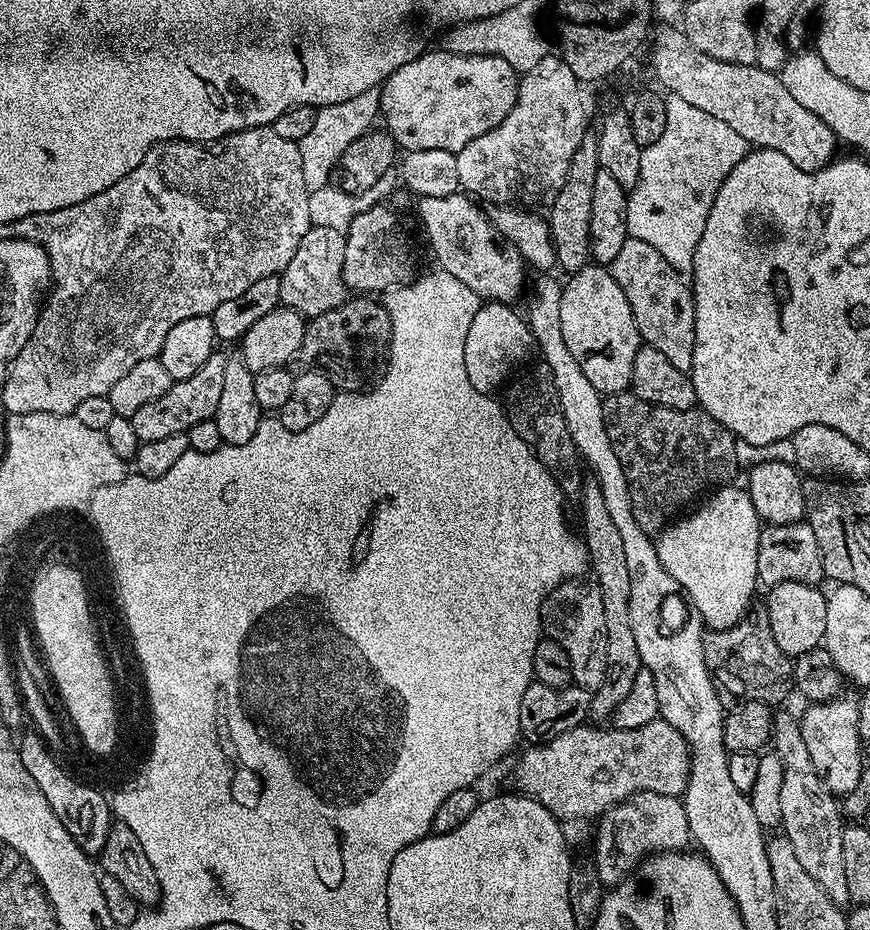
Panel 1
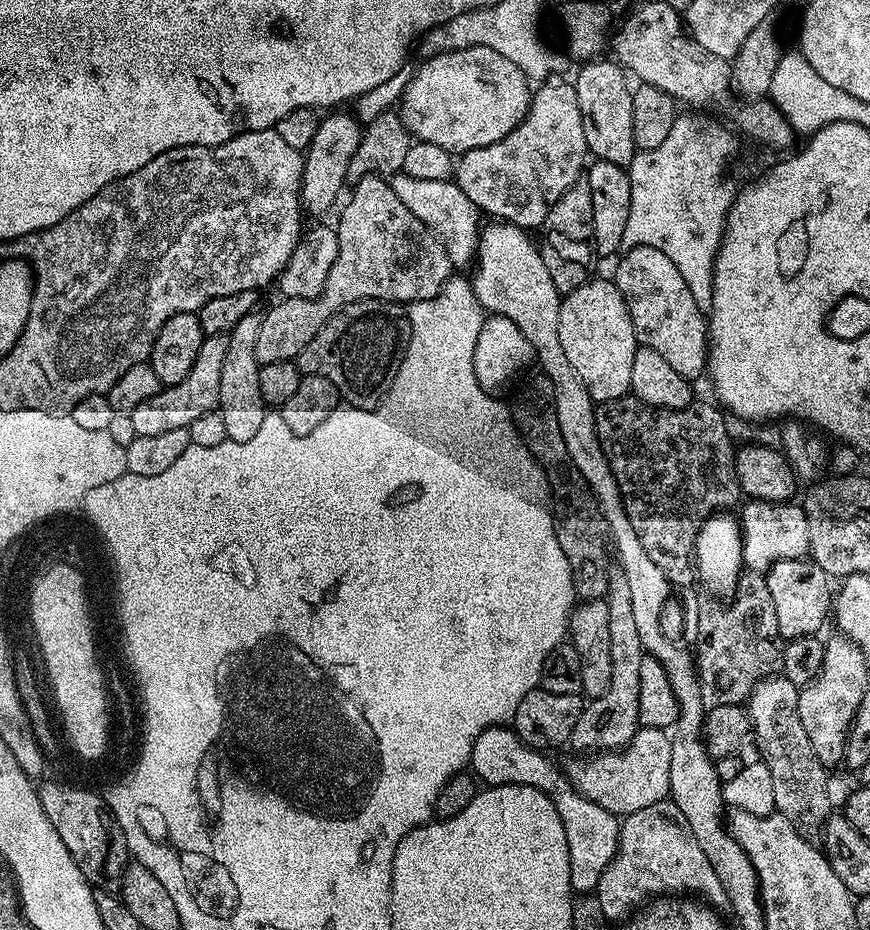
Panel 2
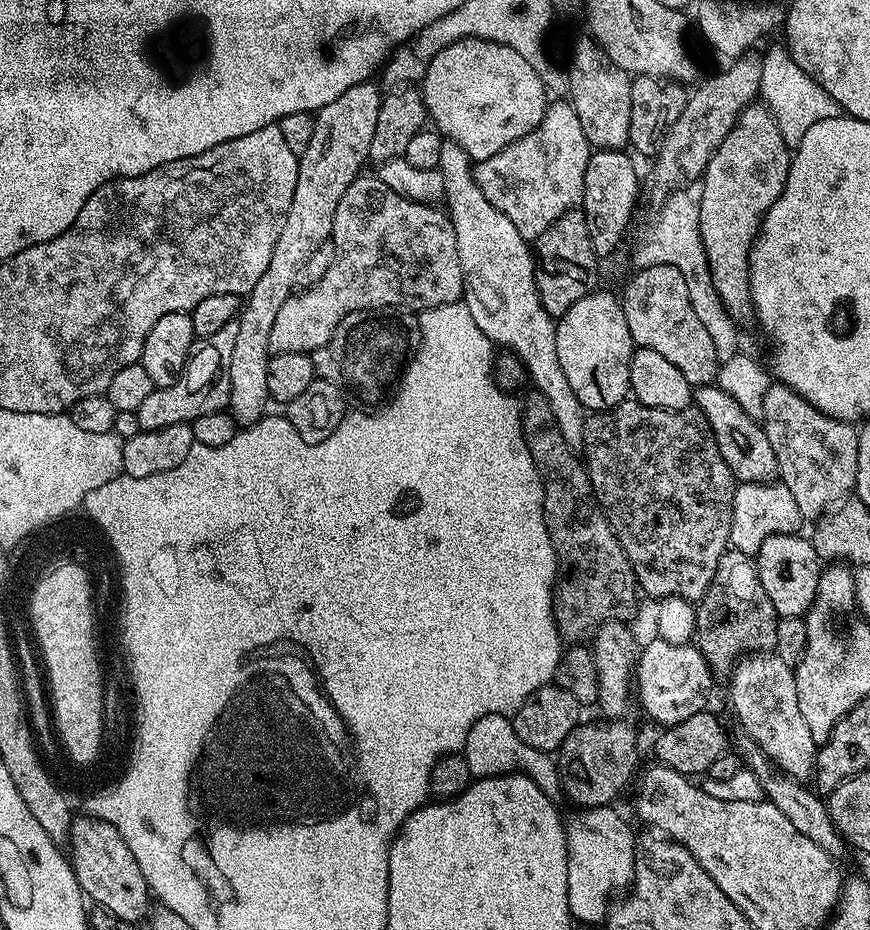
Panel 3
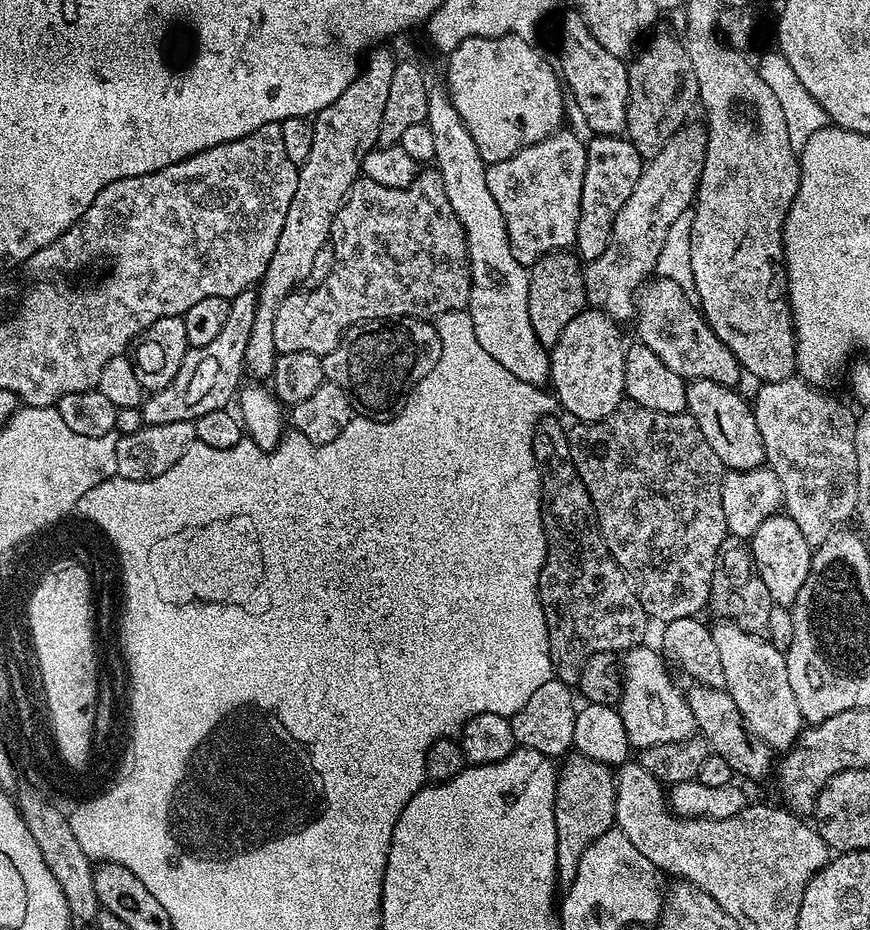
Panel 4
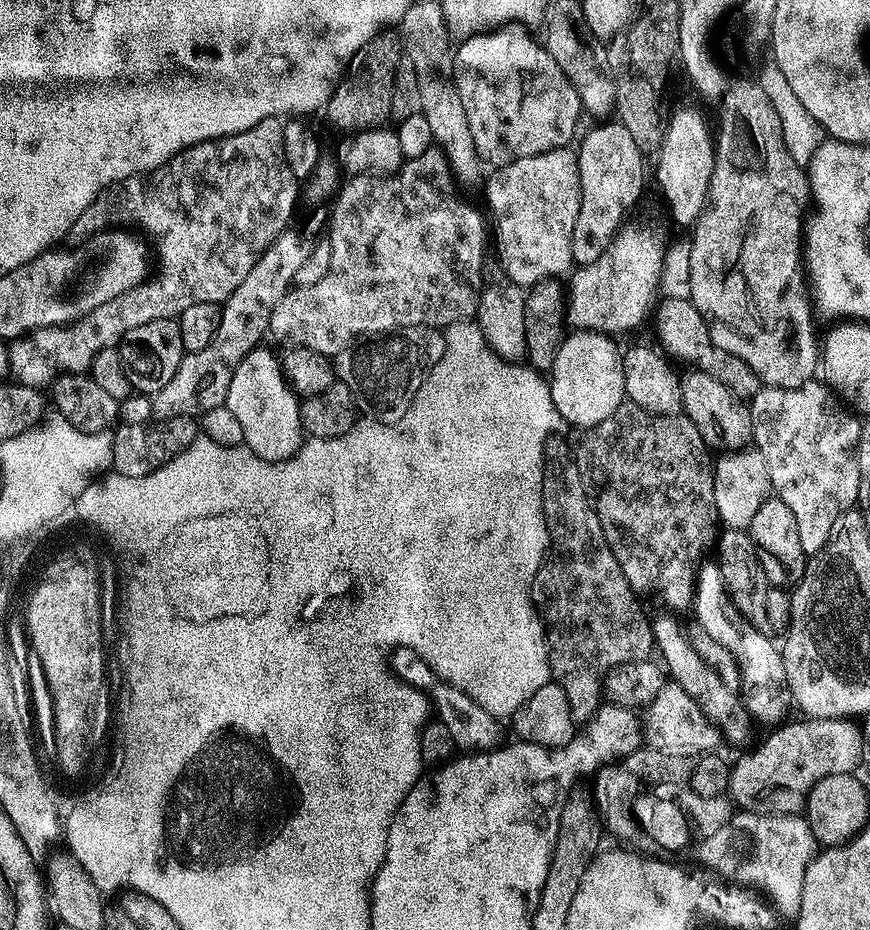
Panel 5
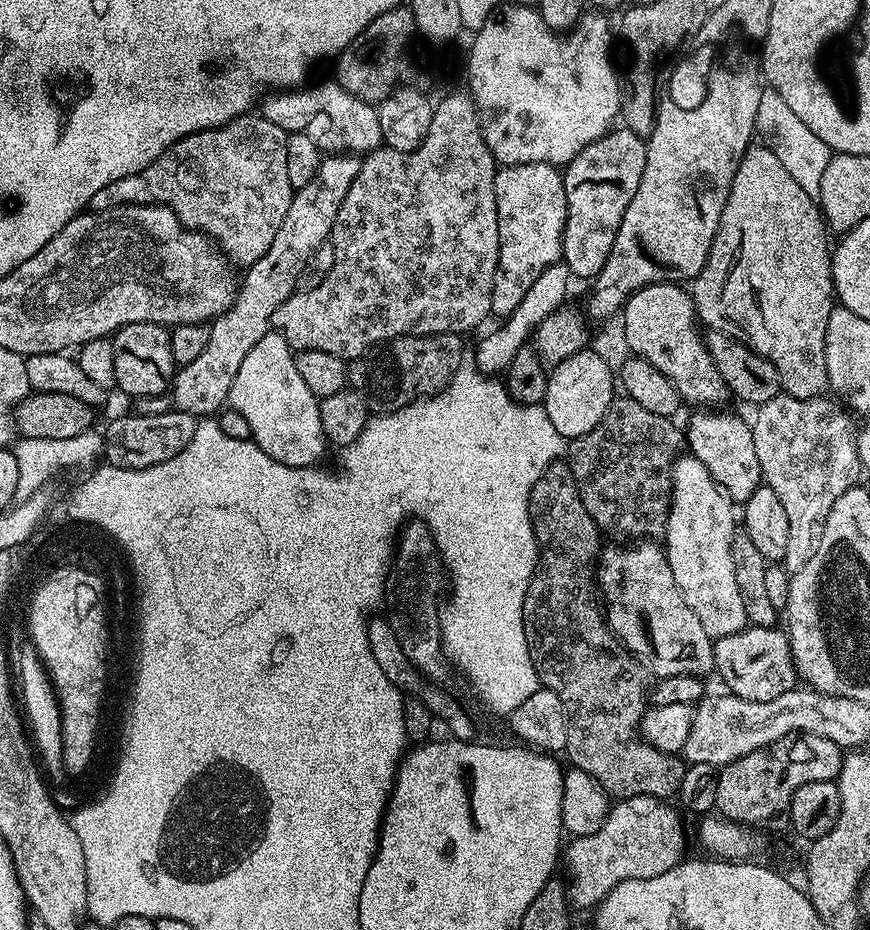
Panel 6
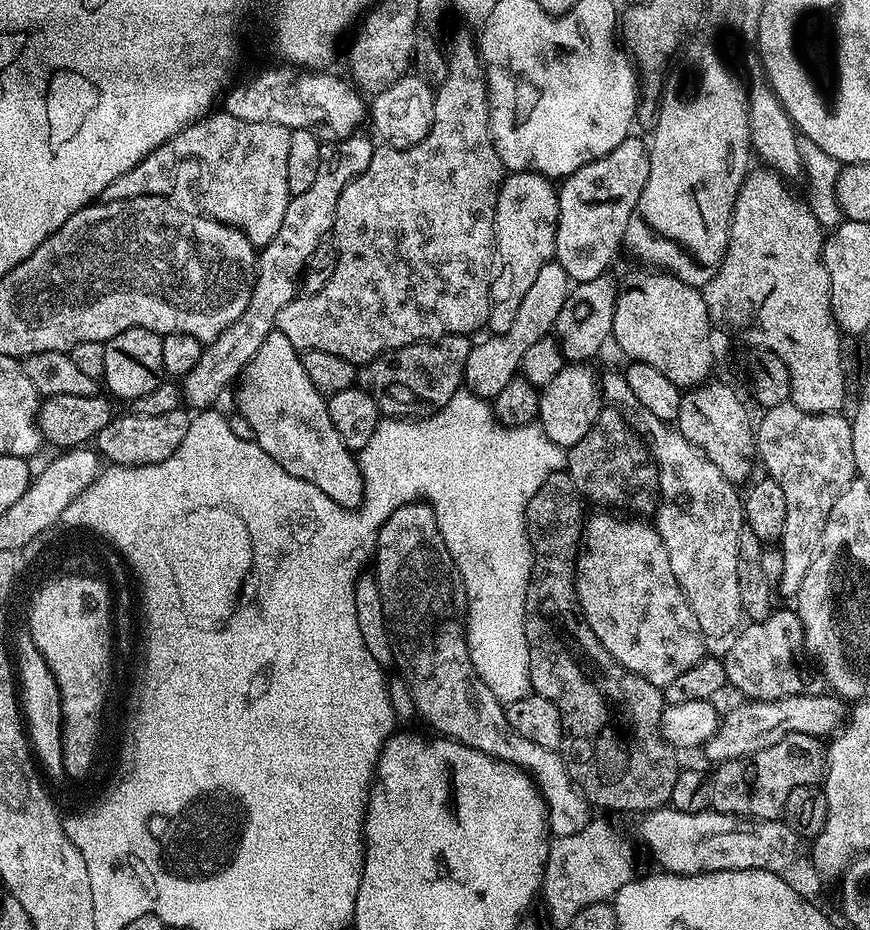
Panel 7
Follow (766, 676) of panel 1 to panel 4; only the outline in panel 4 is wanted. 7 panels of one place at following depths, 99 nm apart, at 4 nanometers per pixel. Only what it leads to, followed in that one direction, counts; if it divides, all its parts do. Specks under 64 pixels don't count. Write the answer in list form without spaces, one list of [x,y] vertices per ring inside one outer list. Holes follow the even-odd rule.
[[[727,535],[721,544],[720,554],[713,572],[710,608],[717,612],[721,621],[737,624],[742,630],[757,634],[767,633],[767,622],[773,606],[770,590],[756,569],[752,550],[747,539]]]

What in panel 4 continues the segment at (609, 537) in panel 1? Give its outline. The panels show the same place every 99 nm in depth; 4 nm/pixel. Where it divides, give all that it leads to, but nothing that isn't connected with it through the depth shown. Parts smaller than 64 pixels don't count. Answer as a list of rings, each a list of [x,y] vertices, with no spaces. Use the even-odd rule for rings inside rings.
[[[569,755],[558,768],[554,798],[554,830],[558,838],[556,878],[564,886],[574,882],[586,846],[609,832],[616,822],[616,773],[607,763],[588,756],[591,755]]]

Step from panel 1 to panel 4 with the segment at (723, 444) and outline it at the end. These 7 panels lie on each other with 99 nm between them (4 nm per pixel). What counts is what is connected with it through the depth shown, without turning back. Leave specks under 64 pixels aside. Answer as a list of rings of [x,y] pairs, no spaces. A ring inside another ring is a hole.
[[[621,402],[619,406],[606,418],[591,422],[576,422],[567,429],[568,445],[574,466],[590,494],[590,502],[594,506],[596,521],[600,527],[602,538],[606,542],[610,554],[622,566],[631,583],[635,586],[642,608],[646,610],[649,619],[658,620],[660,624],[674,621],[677,618],[697,617],[700,610],[706,608],[711,601],[713,572],[716,569],[716,560],[720,554],[722,542],[728,535],[726,518],[722,507],[722,478],[725,474],[725,466],[718,454],[706,442],[698,422],[694,422],[692,415],[687,412],[678,414],[662,414],[658,410],[646,410],[646,406],[638,406],[631,402]]]

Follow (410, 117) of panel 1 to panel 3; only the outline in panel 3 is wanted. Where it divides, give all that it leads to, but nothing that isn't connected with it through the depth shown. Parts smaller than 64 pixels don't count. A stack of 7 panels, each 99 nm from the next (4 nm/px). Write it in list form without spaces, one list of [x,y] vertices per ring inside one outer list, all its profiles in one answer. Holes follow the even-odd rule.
[[[482,38],[459,40],[446,46],[442,54],[434,54],[434,58],[428,61],[428,73],[424,75],[422,91],[424,108],[428,111],[428,120],[434,125],[435,131],[445,141],[462,146],[473,162],[490,158],[498,154],[498,150],[506,150],[510,142],[526,138],[526,134],[533,132],[538,122],[542,122],[550,103],[542,78],[534,66],[530,66],[530,62],[518,54],[518,50]]]

